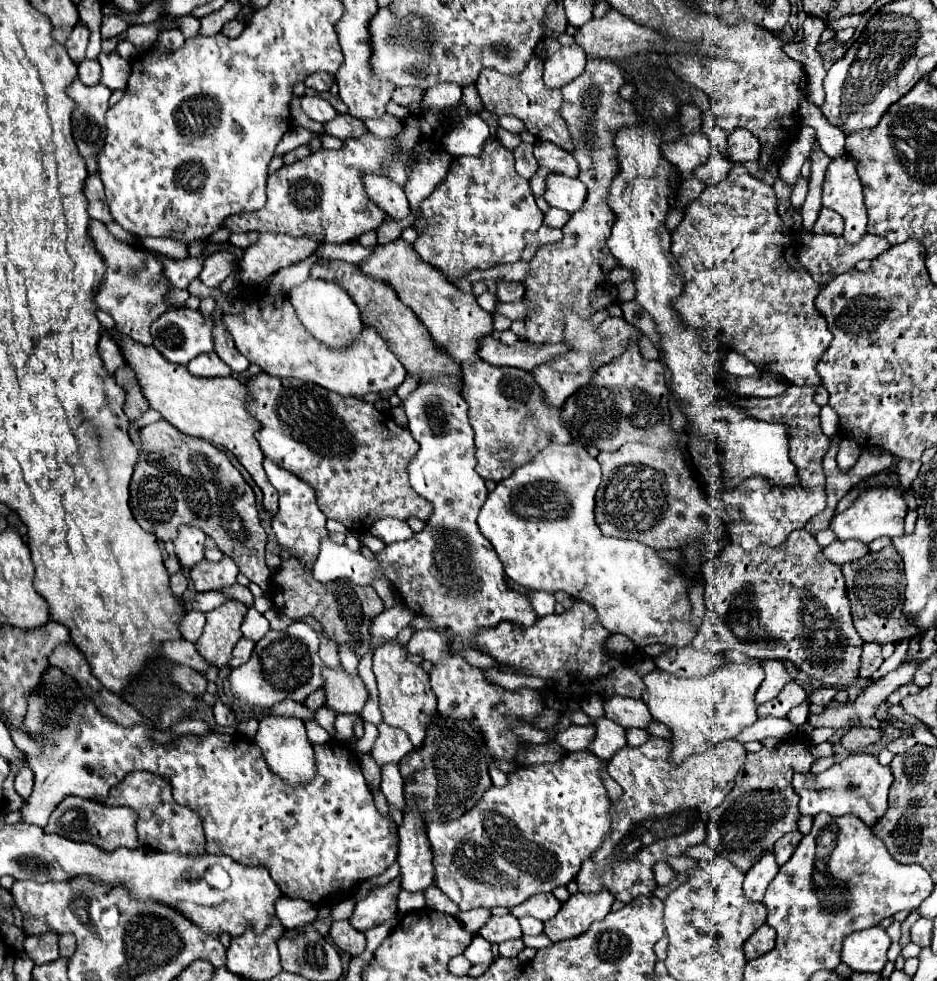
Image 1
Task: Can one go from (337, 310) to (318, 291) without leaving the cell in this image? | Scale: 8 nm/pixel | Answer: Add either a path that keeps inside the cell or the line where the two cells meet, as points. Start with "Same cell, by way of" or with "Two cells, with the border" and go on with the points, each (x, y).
Same cell, by way of (327, 302)

